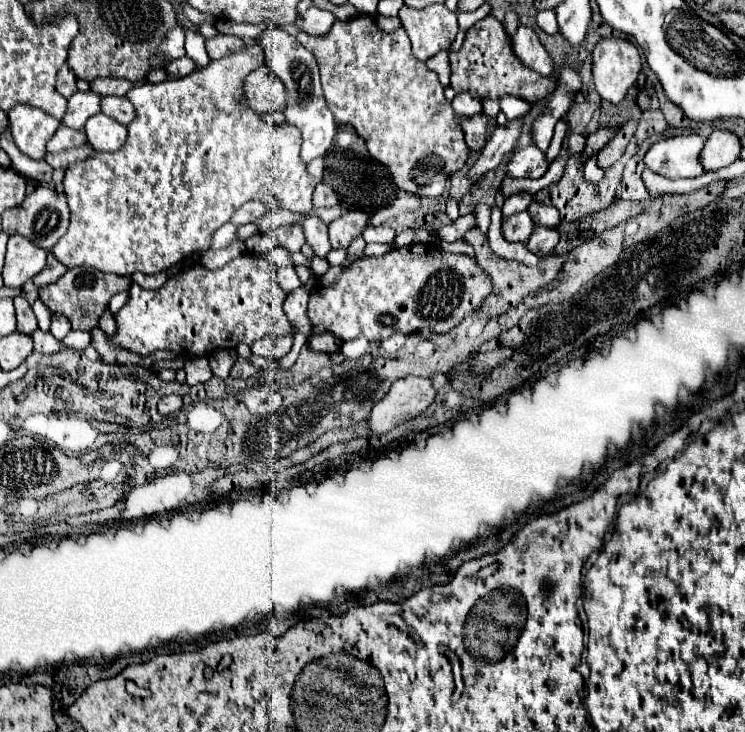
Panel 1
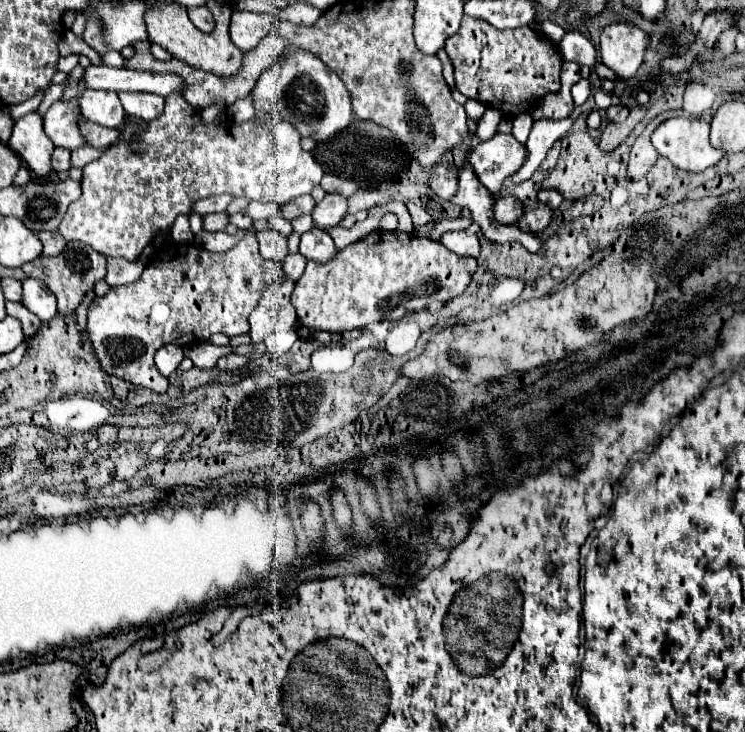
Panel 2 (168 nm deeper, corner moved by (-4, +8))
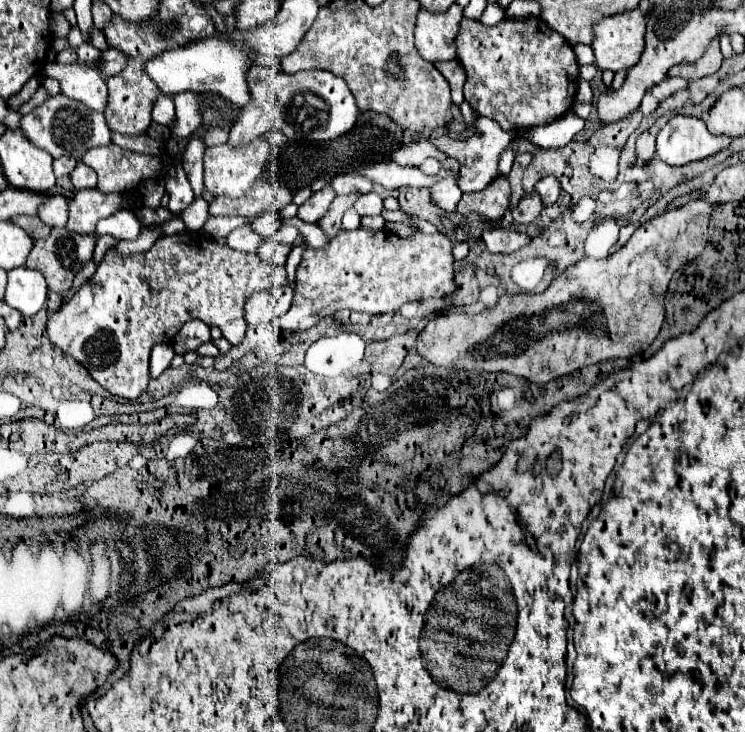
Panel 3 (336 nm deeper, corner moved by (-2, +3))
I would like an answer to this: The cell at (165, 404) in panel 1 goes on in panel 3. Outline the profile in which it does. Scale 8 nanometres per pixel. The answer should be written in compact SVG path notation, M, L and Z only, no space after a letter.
M173 234L159 238L147 252L133 256L123 256L115 248L109 248L93 278L47 316L45 334L63 354L73 356L81 366L85 366L91 378L109 394L135 400L147 390L149 352L155 344L171 344L179 328L193 318L217 326L223 332L223 338L231 344L239 344L247 328L243 326L243 302L249 294L277 284L285 284L285 268L281 266L265 264L255 254L233 250L227 244L217 244L205 234Z

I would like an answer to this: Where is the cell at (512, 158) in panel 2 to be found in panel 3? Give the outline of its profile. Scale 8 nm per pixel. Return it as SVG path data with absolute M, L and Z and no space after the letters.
M479 116L475 120L475 132L469 140L455 140L449 136L439 136L439 138L433 138L431 144L439 152L445 152L447 156L455 156L461 162L461 168L459 168L461 192L477 192L477 190L483 190L485 186L489 186L497 178L497 156L509 148L511 140L513 140L511 134L505 132L497 122L493 122L491 118Z

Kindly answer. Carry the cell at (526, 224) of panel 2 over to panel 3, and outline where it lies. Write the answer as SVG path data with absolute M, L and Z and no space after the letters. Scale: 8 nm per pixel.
M531 192L531 194L523 196L515 208L511 208L513 222L515 222L515 224L535 222L541 210L543 210L543 202L541 202L539 194L537 194L537 192Z

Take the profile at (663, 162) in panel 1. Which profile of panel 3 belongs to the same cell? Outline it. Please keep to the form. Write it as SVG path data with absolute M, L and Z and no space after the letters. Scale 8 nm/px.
M673 116L665 128L659 132L657 136L657 156L671 164L671 166L683 166L687 162L695 162L695 160L701 160L701 158L707 158L723 148L729 146L729 136L713 136L711 132L707 132L707 126L703 120L699 118L691 118L691 116Z

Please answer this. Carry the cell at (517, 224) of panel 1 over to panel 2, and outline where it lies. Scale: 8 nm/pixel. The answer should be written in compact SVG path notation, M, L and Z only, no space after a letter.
M499 197L495 201L495 219L499 223L515 225L519 221L519 215L523 215L525 207L517 197Z

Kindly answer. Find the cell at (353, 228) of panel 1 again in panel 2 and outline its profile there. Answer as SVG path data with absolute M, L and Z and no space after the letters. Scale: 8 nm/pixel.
M327 195L321 203L317 203L317 207L313 211L313 221L315 221L315 225L319 229L331 231L347 215L347 209L349 209L347 197L343 197L343 195Z

